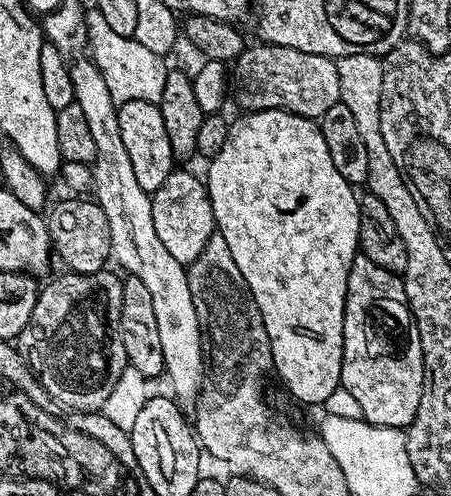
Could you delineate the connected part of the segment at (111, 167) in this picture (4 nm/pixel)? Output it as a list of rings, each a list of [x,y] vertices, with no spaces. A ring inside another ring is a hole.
[[[83,56],[70,63],[74,102],[85,112],[97,152],[93,163],[93,198],[109,220],[111,258],[119,261],[132,278],[141,280],[153,296],[153,308],[157,315],[157,332],[161,336],[161,352],[165,352],[165,378],[171,381],[170,393],[180,403],[194,403],[198,399],[205,377],[205,335],[199,328],[197,308],[193,308],[193,296],[189,296],[189,280],[185,266],[169,256],[169,251],[157,238],[153,228],[151,211],[152,195],[137,184],[137,175],[129,160],[129,152],[121,141],[121,124],[117,103],[109,96],[109,88],[101,72],[90,57]]]

